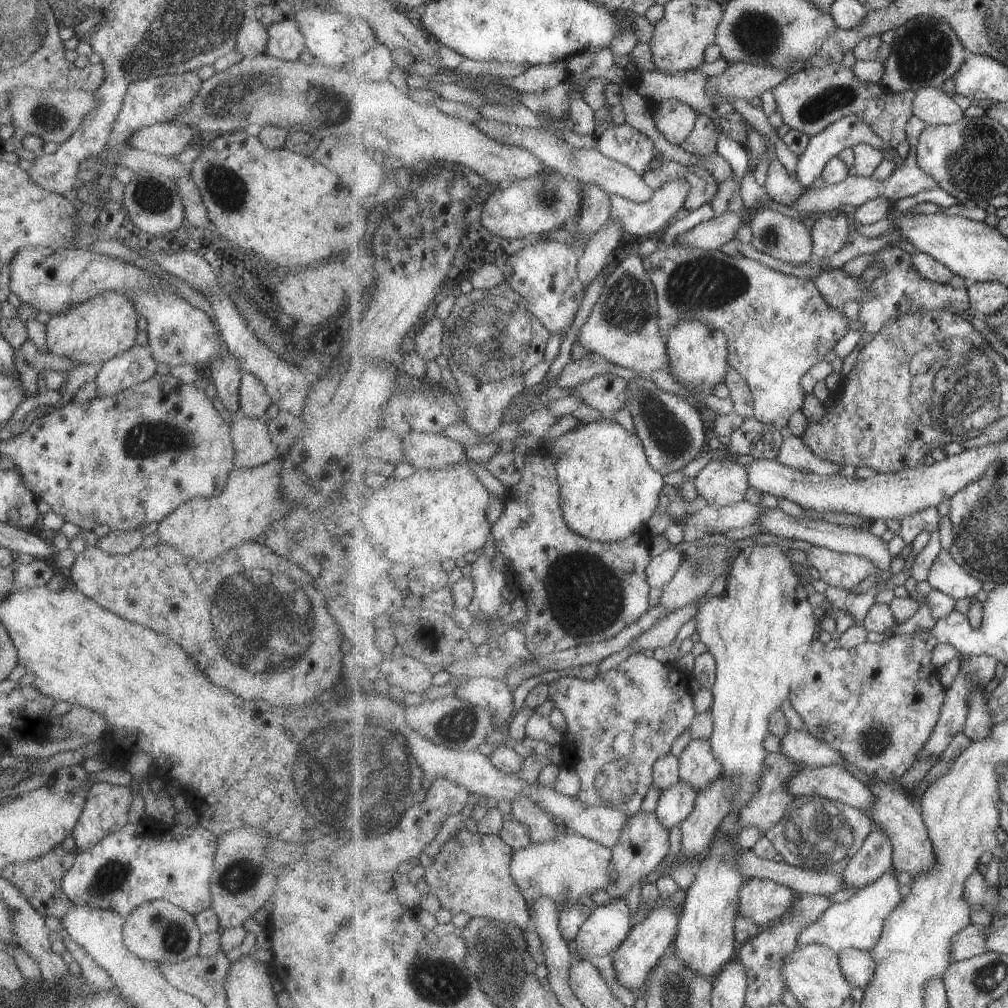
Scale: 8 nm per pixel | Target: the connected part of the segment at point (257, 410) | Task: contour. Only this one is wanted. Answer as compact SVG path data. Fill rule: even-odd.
M243 372L239 386L240 414L266 420L271 398L264 385L252 373Z

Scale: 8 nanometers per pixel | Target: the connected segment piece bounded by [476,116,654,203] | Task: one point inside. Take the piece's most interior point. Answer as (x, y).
(588, 166)

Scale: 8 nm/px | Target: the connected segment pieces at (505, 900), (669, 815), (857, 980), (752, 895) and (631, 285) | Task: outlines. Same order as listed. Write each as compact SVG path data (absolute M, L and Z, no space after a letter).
M464 828L441 847L435 863L426 868L424 879L430 891L438 896L442 908L454 915L463 912L472 918L488 917L526 928L532 910L510 872L514 855L515 848L501 834L472 833Z
M681 780L664 791L657 813L669 829L680 826L694 812L698 798L697 788Z
M850 947L843 950L840 956L844 974L851 979L853 986L865 989L872 984L879 965L873 951Z
M751 878L741 890L739 914L765 929L793 907L799 894L772 879Z
M630 255L616 265L616 270L608 276L601 297L586 324L581 328L582 333L578 343L590 353L598 353L614 364L628 367L645 376L656 370L665 370L670 373L672 372L671 354L669 341L665 339L661 327L660 307L657 286L646 268L645 260L638 255Z

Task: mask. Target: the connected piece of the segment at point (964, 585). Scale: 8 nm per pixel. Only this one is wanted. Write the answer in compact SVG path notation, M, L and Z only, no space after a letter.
M943 549L934 562L928 579L935 589L956 600L972 598L982 590L982 581L972 576L955 558L953 552Z

